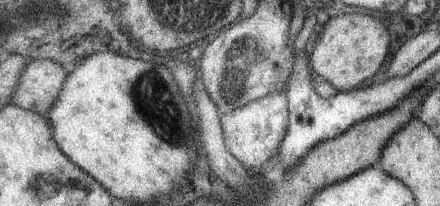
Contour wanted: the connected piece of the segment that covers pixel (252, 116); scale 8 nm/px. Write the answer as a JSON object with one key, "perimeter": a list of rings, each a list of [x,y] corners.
{"perimeter":[[[287,83],[280,92],[249,101],[241,108],[224,112],[219,117],[226,149],[247,169],[249,167],[258,168],[264,161],[274,159],[277,153],[288,125],[286,86]]]}

